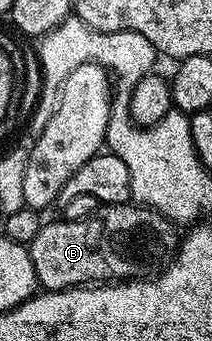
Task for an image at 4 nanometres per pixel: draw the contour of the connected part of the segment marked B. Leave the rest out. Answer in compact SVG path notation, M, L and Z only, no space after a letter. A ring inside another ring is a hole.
M138 204L100 205L85 220L58 220L40 225L29 244L35 281L44 291L70 290L73 286L110 284L127 280L139 270L139 262L158 267L177 249L176 227L163 214Z

